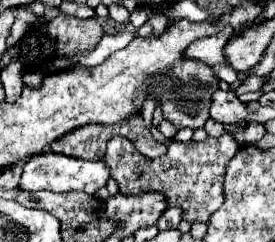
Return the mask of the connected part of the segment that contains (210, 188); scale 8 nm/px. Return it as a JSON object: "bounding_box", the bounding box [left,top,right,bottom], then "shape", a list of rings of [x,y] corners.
{"bounding_box":[104,134,238,224],"shape":[[[224,134],[220,138],[206,138],[204,142],[172,142],[164,156],[148,160],[140,156],[126,138],[116,136],[108,142],[104,162],[110,168],[112,178],[118,182],[122,194],[158,190],[166,196],[170,206],[180,206],[184,210],[184,220],[206,224],[210,216],[224,204],[224,168],[238,148],[238,142],[230,134]]]}

